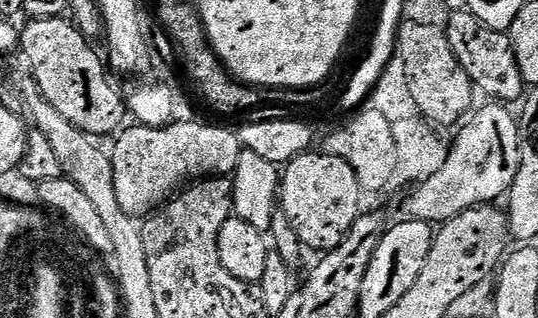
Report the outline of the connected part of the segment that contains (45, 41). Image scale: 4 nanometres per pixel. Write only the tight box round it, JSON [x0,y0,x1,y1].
[20,16,127,139]

